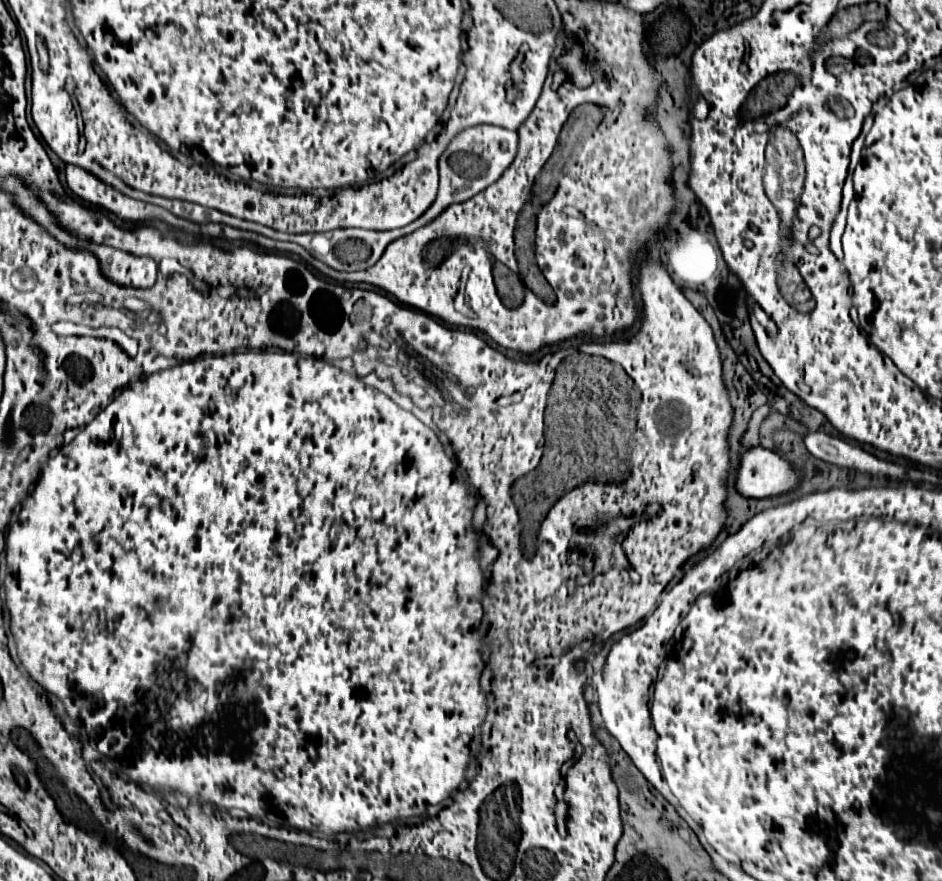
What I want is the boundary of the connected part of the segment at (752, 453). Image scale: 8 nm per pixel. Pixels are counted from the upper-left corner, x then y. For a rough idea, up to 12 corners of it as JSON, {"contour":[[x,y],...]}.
{"contour":[[775,451],[739,453],[735,489],[743,497],[791,491],[799,473]]}

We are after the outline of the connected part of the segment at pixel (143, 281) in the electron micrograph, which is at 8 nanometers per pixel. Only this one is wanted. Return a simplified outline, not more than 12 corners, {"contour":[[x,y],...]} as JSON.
{"contour":[[89,239],[103,273],[127,287],[155,283],[157,261]]}

